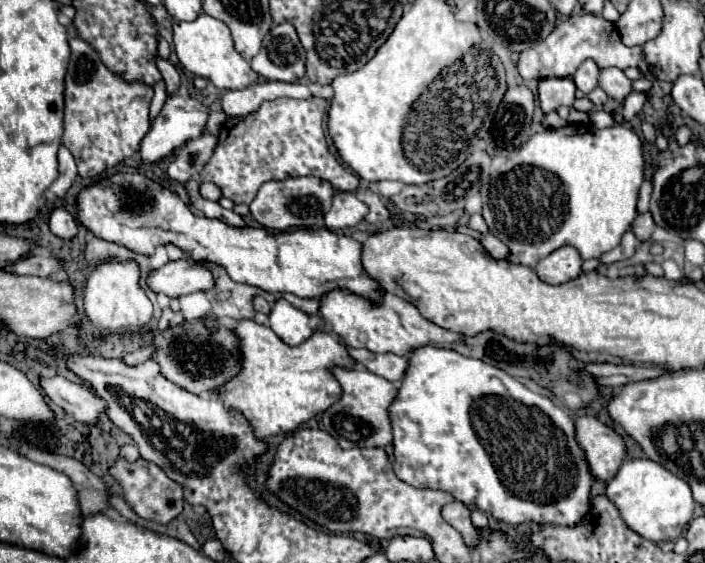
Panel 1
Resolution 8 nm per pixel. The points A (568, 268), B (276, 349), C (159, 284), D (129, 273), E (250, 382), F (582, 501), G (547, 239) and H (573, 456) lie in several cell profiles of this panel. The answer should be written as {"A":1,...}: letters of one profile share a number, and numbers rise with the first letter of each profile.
{"A":1,"B":2,"C":3,"D":4,"E":2,"F":5,"G":6,"H":5}

